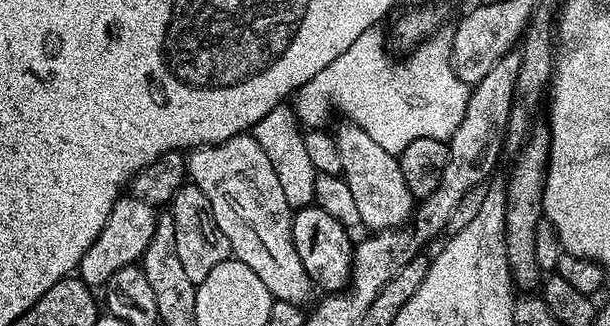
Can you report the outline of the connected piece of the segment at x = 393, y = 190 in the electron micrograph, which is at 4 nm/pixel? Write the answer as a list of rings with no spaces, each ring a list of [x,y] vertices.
[[[343,122],[339,129],[334,129],[333,135],[343,167],[341,178],[353,194],[360,225],[371,232],[404,227],[412,219],[417,200],[409,186],[405,186],[398,155],[385,146],[377,146],[365,130],[350,122]]]

